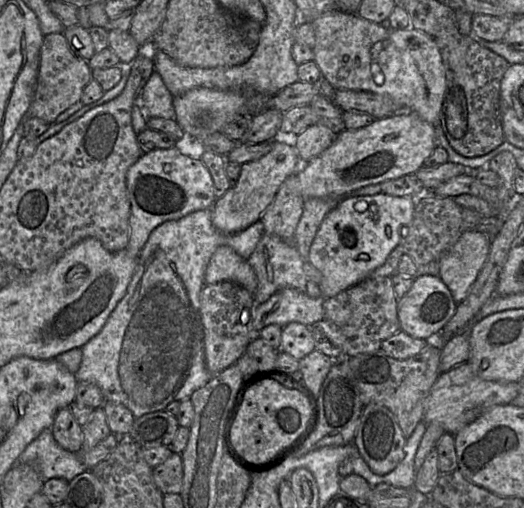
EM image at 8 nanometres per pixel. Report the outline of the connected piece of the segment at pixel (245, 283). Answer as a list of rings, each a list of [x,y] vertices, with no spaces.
[[[219,246],[212,254],[205,271],[205,285],[232,281],[254,296],[258,278],[248,260],[237,254],[230,246]]]

